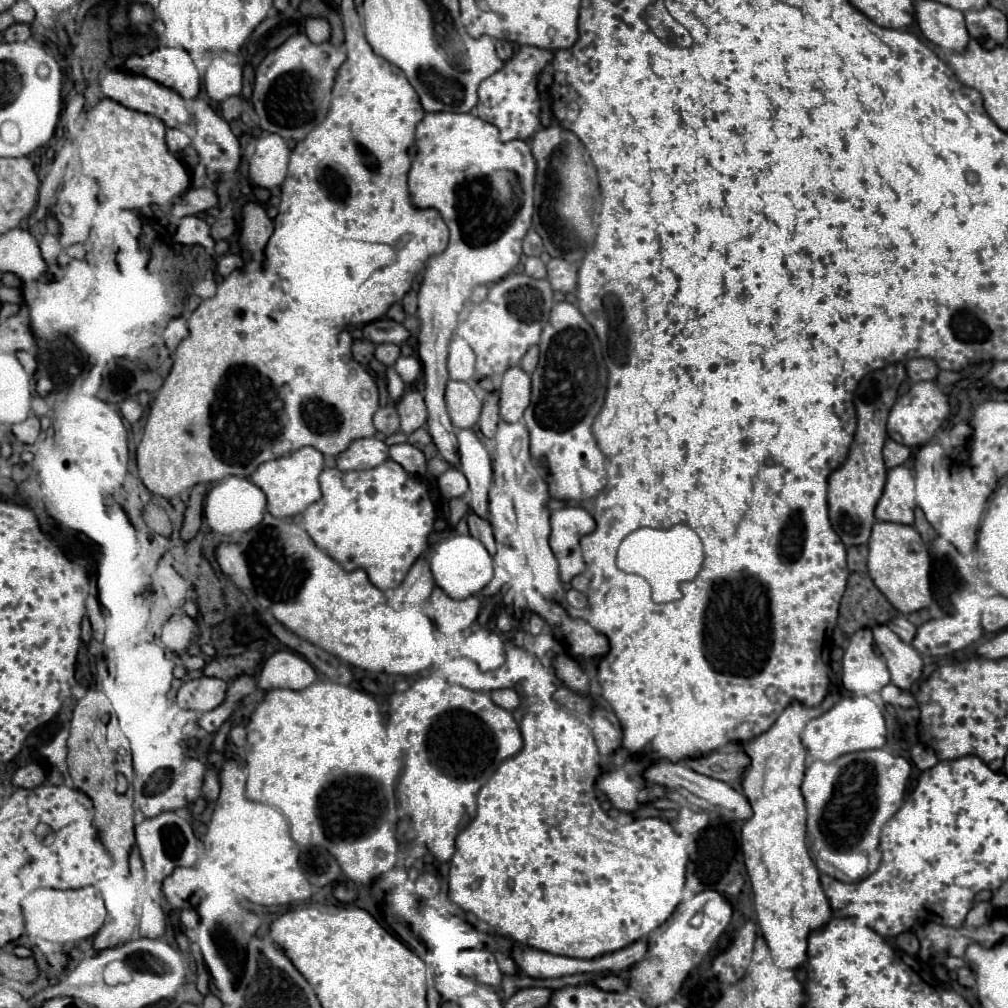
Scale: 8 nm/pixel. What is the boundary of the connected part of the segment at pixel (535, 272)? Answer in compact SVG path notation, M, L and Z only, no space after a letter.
M527 257L523 263L523 271L535 279L545 279L547 271L545 271L545 263L539 257Z

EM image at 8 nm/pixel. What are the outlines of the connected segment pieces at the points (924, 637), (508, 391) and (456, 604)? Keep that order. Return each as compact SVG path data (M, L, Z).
M977 611L931 619L917 629L913 647L927 657L945 657L967 648L983 637L981 615Z
M511 367L501 379L499 415L505 423L521 421L531 399L531 377L519 367Z
M435 587L431 599L431 619L435 621L435 627L443 633L459 633L467 629L479 615L479 598L447 599L439 587Z

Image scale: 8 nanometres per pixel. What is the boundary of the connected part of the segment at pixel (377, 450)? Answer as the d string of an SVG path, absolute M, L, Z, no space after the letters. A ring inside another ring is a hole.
M365 437L357 439L355 443L349 445L347 451L339 453L335 457L335 463L341 471L351 471L351 469L371 469L383 463L389 457L389 447L375 439L375 437Z

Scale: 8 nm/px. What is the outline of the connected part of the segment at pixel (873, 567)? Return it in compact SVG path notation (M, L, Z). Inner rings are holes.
M877 521L873 525L873 533L869 537L869 563L867 563L869 577L897 611L909 615L913 611L929 607L931 603L929 567L931 558L928 550L919 533L911 525L885 521ZM912 544L915 544L915 550L913 547L911 550Z

